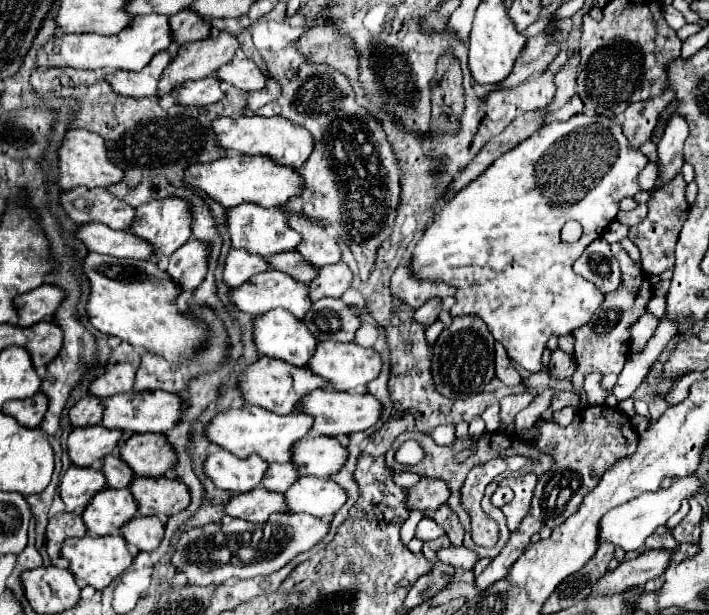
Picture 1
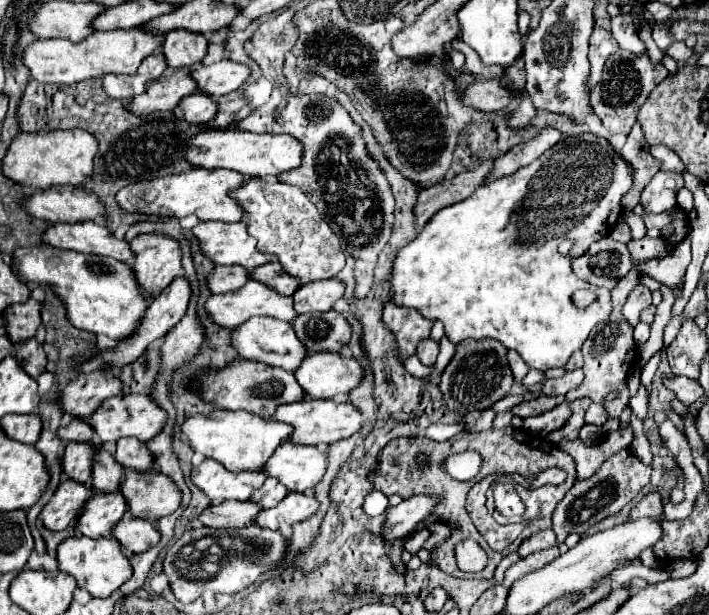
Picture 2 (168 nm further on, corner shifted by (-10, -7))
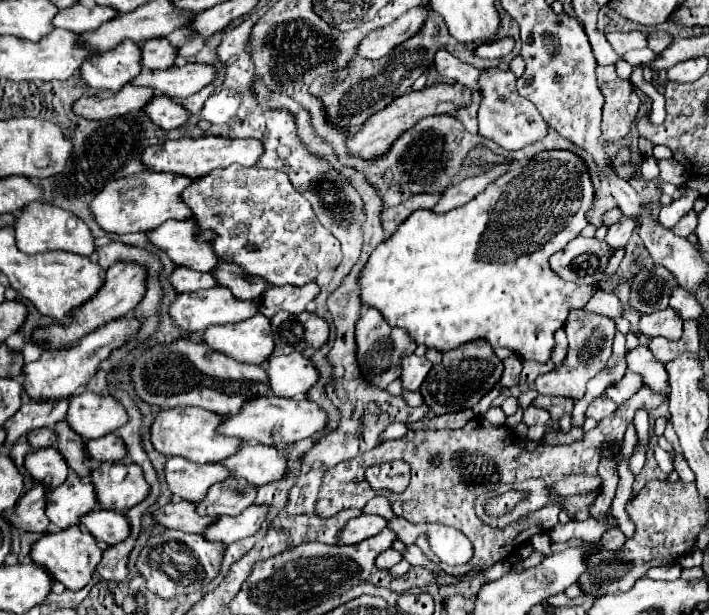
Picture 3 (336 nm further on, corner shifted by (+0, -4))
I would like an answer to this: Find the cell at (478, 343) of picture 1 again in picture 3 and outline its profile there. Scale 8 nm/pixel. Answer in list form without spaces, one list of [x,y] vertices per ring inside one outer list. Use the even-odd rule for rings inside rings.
[[[474,340],[462,344],[460,348],[454,348],[452,352],[444,352],[442,362],[428,372],[424,384],[420,386],[420,394],[426,406],[436,416],[448,412],[460,412],[478,404],[478,400],[500,382],[502,370],[504,370],[502,362],[494,354],[492,346],[486,340]]]

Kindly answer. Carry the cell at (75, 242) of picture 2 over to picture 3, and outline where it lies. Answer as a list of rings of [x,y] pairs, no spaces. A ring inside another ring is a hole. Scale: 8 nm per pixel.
[[[34,202],[28,208],[22,208],[14,222],[14,230],[16,230],[16,244],[26,254],[66,250],[74,254],[92,256],[96,252],[90,228],[80,218],[76,218],[72,212],[64,212],[62,208],[46,204],[46,202]]]

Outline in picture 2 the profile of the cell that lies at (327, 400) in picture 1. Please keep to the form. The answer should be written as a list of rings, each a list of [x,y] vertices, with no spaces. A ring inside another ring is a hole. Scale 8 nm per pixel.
[[[310,397],[298,403],[286,403],[278,407],[274,419],[292,425],[294,433],[290,435],[290,441],[300,445],[330,445],[360,433],[364,427],[362,413],[352,403],[336,403],[332,399],[310,399]]]

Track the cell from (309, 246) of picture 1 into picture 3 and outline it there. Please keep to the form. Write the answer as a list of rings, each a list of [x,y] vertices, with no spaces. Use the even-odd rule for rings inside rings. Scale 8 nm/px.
[[[232,164],[192,180],[192,184],[182,192],[182,202],[192,210],[192,220],[200,232],[210,230],[216,234],[212,250],[222,262],[238,264],[244,272],[248,272],[248,276],[260,276],[272,286],[302,286],[314,282],[320,272],[334,270],[342,260],[340,242],[316,220],[308,200],[296,192],[288,176],[280,170],[264,170],[258,166],[244,168],[240,164]]]

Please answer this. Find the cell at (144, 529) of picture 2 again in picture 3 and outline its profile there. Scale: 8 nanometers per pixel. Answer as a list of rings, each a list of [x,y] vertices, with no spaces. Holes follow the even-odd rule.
[[[92,510],[84,516],[82,526],[102,544],[112,546],[130,534],[130,524],[124,514],[108,510]]]

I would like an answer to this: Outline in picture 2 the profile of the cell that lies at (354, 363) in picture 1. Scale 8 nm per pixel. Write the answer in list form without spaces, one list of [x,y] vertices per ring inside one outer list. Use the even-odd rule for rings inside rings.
[[[324,351],[324,353],[308,355],[294,375],[308,397],[312,397],[312,399],[342,399],[362,383],[364,369],[354,357],[342,357],[340,353]]]

